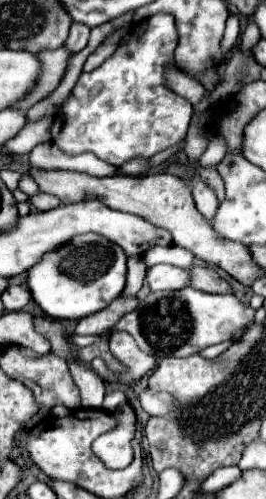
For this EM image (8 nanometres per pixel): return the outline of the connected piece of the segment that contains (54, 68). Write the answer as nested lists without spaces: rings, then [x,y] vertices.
[[[58,47],[54,51],[42,51],[40,59],[42,59],[42,75],[36,81],[36,87],[30,91],[30,95],[18,103],[16,107],[22,111],[28,111],[36,101],[48,97],[62,81],[66,67],[68,67],[68,59],[70,59],[70,51],[66,47]]]

